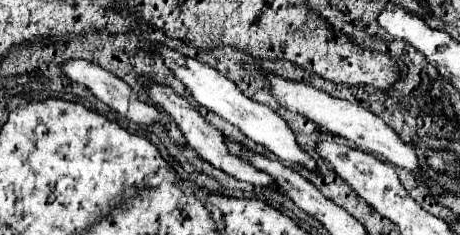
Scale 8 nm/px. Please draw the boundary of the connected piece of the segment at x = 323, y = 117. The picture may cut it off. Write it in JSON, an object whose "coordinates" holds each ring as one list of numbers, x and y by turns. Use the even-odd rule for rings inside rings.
{"coordinates":[[263,73,263,77,271,85,269,87,271,89,271,97,275,97,275,101,283,109,307,117,309,121,313,121,321,129,325,129,325,131,329,131,333,135,339,135,345,141,355,143,355,147,359,147,359,149,365,149,369,153,379,155,379,159,383,159,383,161,389,161,389,163,393,163,397,167,405,167,409,171,417,171,419,165,417,165,415,151,407,143,403,143,399,139,399,135,387,123,383,123,377,115,373,115,365,107,335,99,335,97,331,97,331,95,311,87,311,85,305,85,301,81,291,81,291,79,285,79,285,77,275,75,275,73]]}

